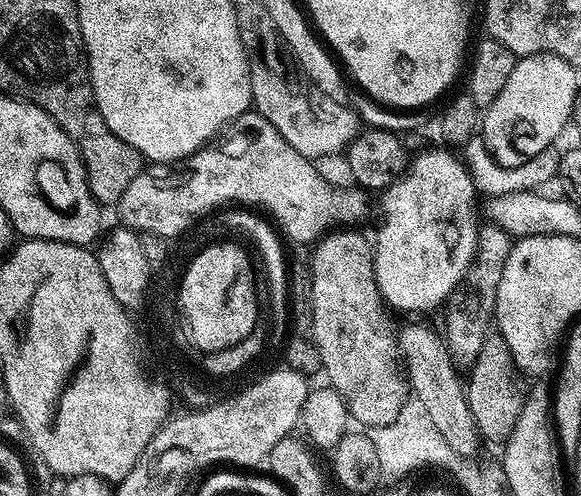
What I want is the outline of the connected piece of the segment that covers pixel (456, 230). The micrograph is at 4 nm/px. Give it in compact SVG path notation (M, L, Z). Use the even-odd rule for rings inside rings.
M440 148L414 156L405 176L382 196L385 218L373 245L373 270L381 299L393 311L440 310L464 280L477 253L479 220L473 215L473 181L456 152Z

